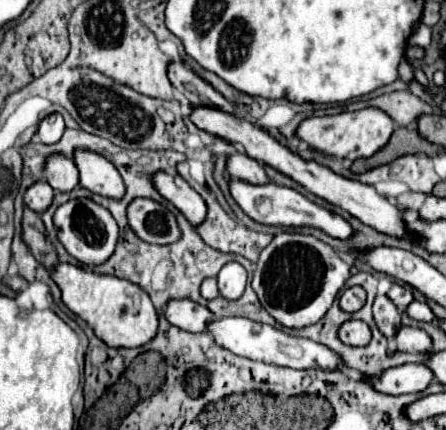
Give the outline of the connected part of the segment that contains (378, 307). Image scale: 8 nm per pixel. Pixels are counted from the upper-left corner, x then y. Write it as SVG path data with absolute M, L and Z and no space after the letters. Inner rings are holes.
M385 293L375 297L373 317L375 317L375 323L377 323L379 331L381 331L387 339L393 339L395 333L397 333L397 329L401 327L401 315L399 315L395 303L393 303Z

